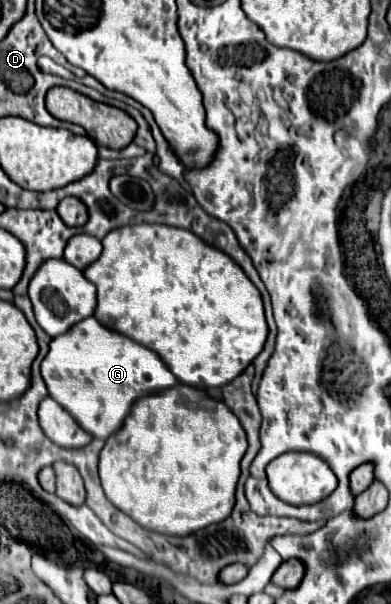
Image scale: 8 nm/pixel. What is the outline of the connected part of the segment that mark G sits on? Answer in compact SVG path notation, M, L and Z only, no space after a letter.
M94 316L84 318L66 334L52 338L50 350L42 360L42 378L50 398L54 398L80 428L100 440L106 440L122 426L134 400L178 384L178 378L170 374L154 350L102 326Z

